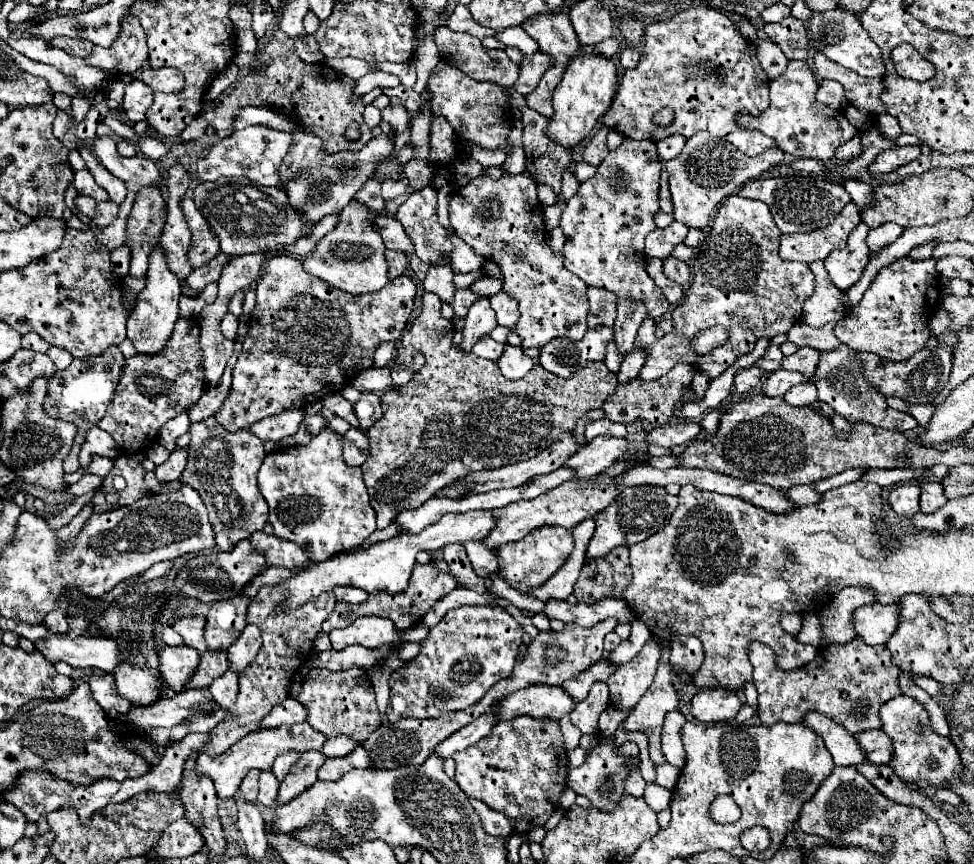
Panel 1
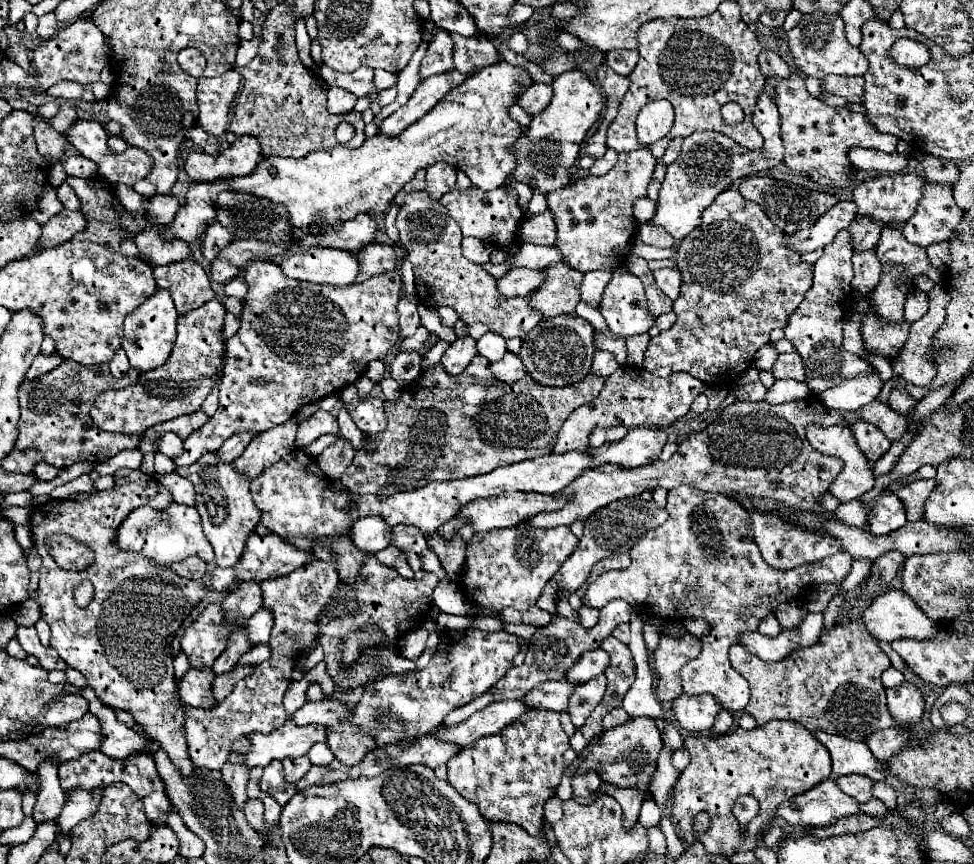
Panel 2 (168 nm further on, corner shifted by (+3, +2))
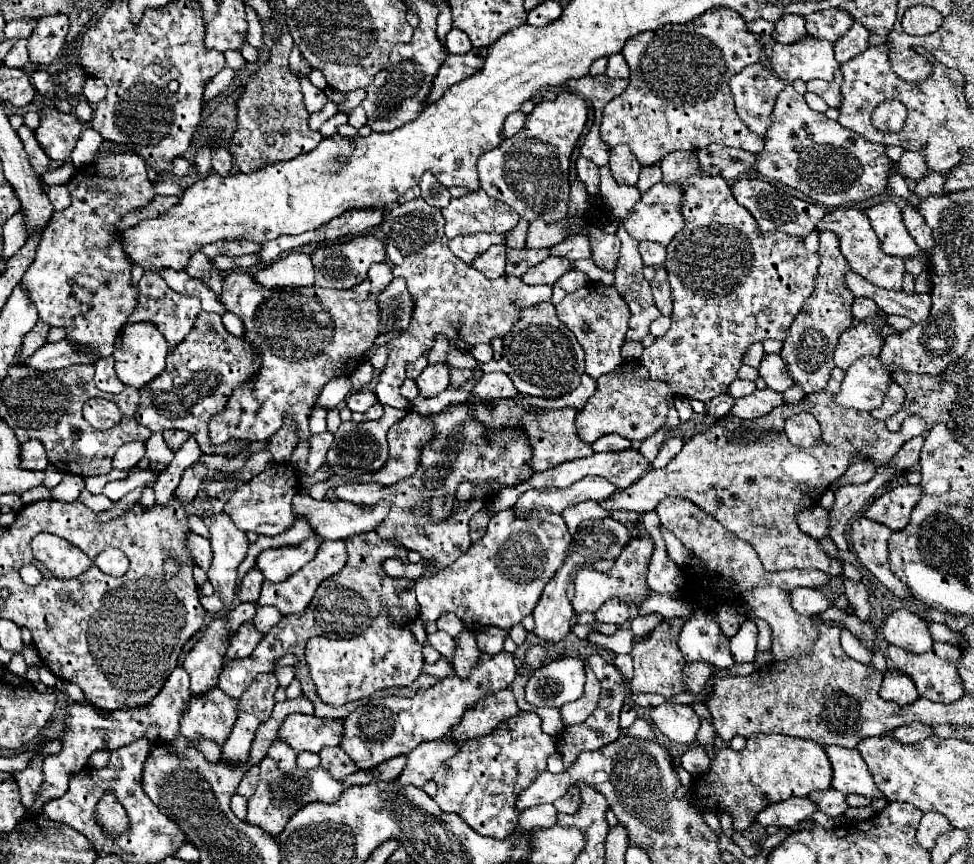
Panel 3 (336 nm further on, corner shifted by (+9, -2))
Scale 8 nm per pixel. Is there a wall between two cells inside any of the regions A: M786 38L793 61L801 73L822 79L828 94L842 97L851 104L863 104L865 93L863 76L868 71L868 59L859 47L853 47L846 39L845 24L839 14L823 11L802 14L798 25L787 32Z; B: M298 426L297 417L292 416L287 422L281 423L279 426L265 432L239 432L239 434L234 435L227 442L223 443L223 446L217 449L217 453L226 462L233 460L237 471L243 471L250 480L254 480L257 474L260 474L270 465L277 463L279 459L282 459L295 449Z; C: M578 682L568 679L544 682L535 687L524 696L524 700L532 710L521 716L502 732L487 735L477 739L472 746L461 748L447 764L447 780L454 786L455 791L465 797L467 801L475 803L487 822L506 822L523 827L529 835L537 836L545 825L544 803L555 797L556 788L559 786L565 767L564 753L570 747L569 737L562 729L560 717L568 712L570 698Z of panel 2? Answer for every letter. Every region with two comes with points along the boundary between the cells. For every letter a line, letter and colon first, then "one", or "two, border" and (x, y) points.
A: two, border (862, 76), (831, 73), (823, 80)
B: two, border (258, 433), (245, 447), (233, 460)
C: two, border (532, 708), (555, 710), (560, 714)

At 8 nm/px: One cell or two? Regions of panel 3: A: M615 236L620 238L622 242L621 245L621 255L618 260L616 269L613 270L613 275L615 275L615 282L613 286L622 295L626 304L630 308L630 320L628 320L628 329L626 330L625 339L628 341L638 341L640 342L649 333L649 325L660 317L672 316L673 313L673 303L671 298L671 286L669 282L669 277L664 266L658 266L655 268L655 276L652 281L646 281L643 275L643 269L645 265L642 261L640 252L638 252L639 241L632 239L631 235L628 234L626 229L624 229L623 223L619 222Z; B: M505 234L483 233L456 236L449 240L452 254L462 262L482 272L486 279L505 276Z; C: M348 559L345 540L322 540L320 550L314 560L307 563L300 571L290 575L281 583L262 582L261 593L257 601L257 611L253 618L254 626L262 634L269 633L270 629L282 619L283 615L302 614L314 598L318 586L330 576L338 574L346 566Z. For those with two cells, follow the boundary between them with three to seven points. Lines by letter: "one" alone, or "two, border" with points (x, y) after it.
A: two, border (649, 281), (654, 304), (661, 314)
B: two, border (503, 244), (491, 244), (470, 264)
C: two, border (257, 606), (273, 605), (282, 616)

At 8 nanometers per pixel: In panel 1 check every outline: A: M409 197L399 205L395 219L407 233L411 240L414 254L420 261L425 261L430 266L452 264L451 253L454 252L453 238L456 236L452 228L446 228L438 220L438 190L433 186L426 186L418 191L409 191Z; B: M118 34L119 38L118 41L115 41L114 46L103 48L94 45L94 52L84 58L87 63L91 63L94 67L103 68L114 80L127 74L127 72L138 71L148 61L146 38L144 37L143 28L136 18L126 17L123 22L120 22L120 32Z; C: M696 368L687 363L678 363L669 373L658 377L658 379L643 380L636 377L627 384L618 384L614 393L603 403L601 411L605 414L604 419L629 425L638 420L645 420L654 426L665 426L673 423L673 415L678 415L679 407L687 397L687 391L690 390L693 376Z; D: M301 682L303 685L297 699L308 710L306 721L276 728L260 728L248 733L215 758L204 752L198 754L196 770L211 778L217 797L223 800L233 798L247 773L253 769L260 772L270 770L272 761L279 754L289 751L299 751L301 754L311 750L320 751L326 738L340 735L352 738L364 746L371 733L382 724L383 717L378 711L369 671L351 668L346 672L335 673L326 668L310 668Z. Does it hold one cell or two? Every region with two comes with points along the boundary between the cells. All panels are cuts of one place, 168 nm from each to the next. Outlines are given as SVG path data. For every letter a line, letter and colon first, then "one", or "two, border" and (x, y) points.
A: one
B: one
C: one
D: two, border (306, 722), (316, 730), (326, 737)

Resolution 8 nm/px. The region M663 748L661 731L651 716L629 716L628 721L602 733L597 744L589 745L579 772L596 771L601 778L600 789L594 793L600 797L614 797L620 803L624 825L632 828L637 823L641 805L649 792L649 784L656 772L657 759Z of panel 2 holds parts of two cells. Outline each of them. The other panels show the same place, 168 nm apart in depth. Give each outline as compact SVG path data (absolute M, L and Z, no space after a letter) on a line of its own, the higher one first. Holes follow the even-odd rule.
M629 716L628 721L602 733L597 744L589 745L579 772L596 771L597 776L615 787L633 787L649 792L649 784L656 772L657 759L663 748L661 731L651 716Z
M601 780L600 789L594 793L594 797L598 799L605 796L614 797L617 803L620 803L626 828L634 827L647 793L642 792L642 790L636 790L633 787L615 787L613 783Z

